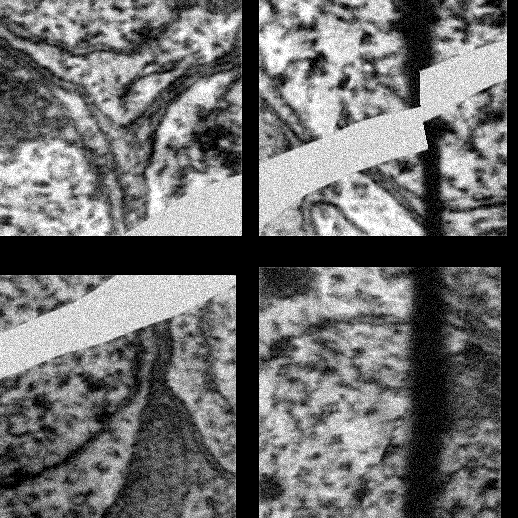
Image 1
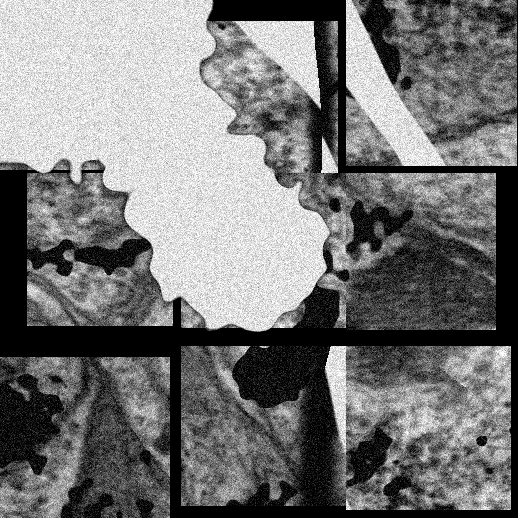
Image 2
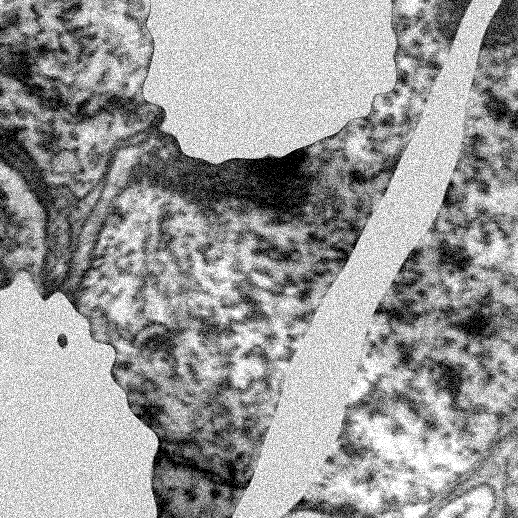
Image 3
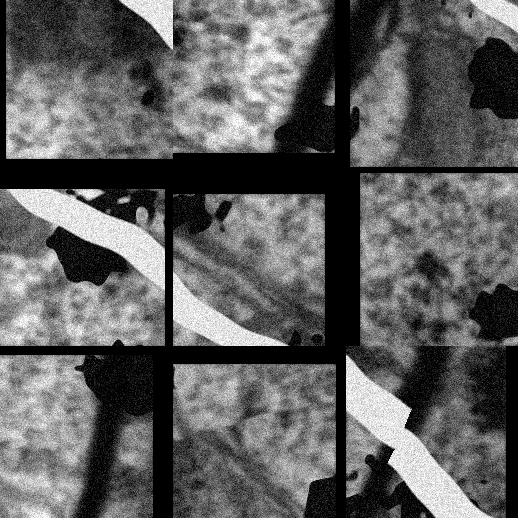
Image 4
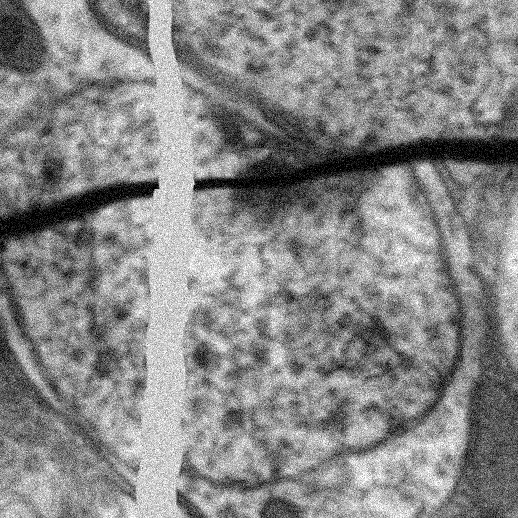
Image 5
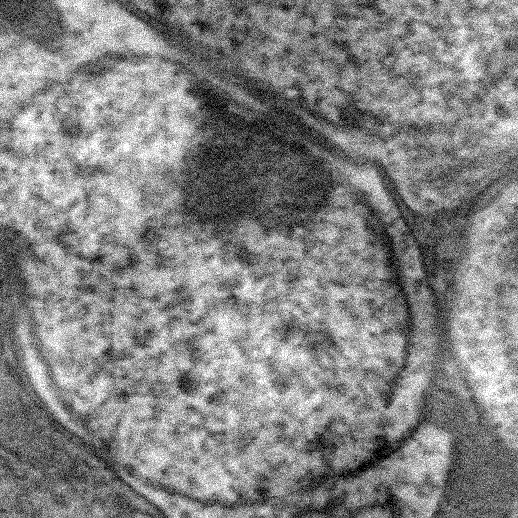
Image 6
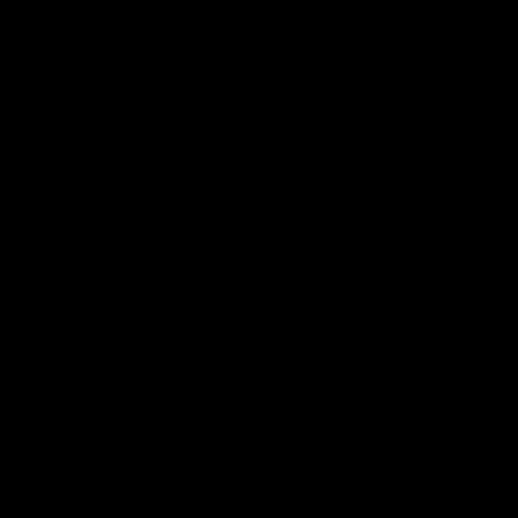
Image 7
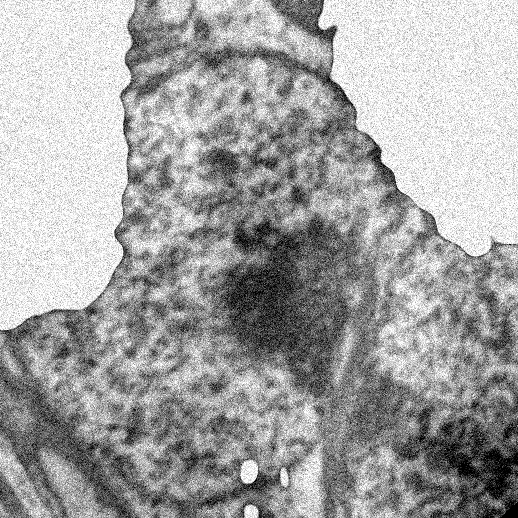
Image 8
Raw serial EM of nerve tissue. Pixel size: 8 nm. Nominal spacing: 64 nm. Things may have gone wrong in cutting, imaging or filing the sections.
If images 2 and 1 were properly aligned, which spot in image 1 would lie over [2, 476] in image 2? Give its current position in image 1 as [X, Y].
[54, 470]

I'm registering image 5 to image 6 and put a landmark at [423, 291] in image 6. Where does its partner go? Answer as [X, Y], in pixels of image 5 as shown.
[474, 279]

